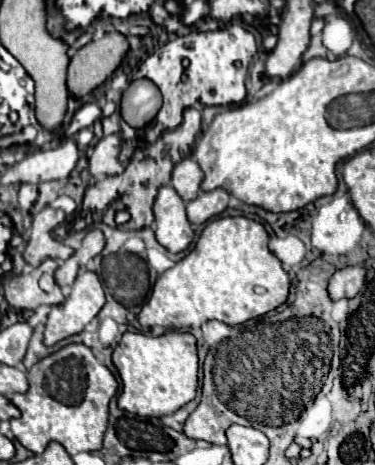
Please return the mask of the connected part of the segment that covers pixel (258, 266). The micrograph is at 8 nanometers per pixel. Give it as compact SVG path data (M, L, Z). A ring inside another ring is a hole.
M219 217L207 223L195 249L155 281L149 301L138 314L141 327L153 336L160 336L173 327L201 327L208 321L202 332L211 349L231 335L228 325L245 323L279 307L287 301L291 279L267 243L265 227L253 219Z

